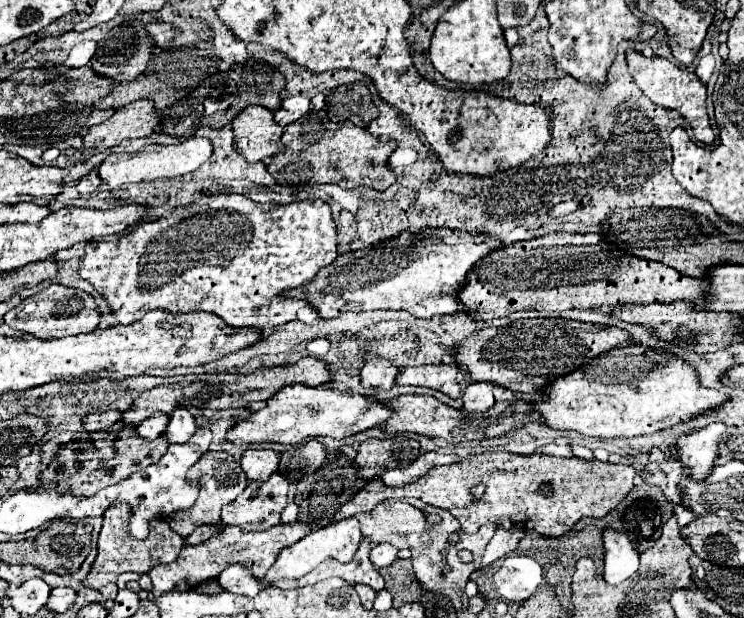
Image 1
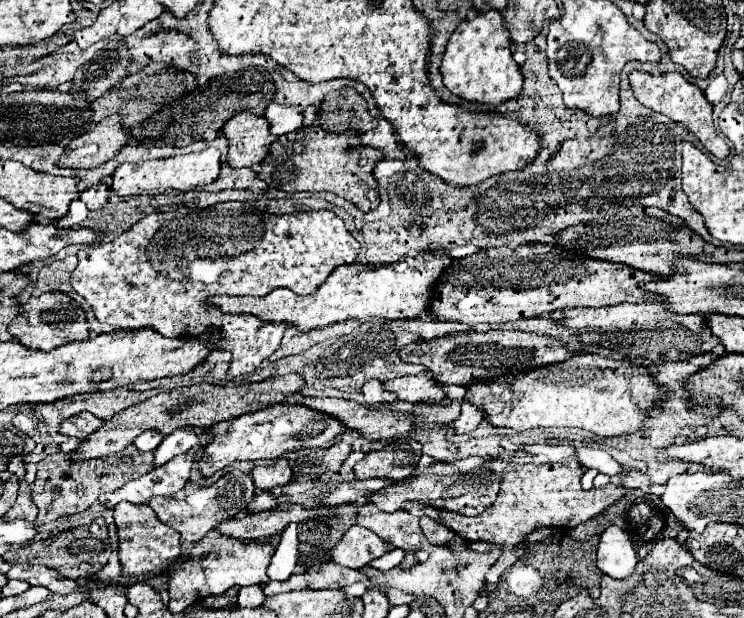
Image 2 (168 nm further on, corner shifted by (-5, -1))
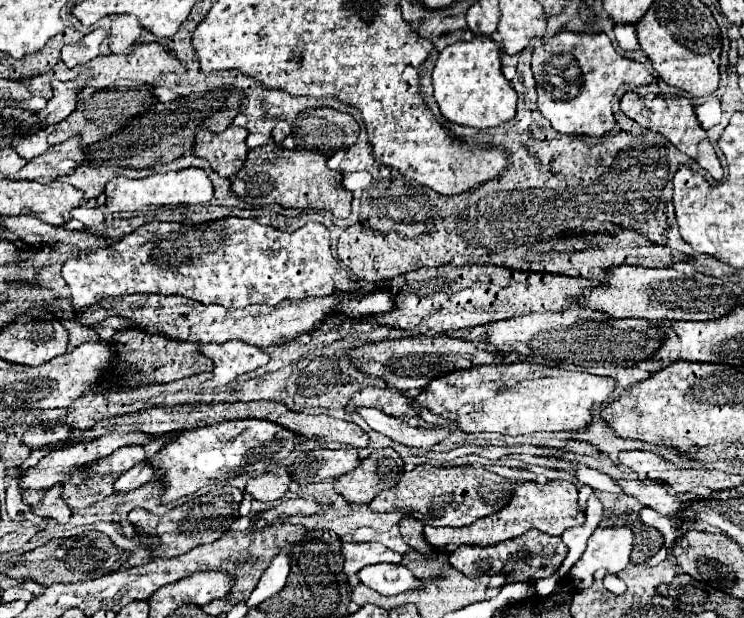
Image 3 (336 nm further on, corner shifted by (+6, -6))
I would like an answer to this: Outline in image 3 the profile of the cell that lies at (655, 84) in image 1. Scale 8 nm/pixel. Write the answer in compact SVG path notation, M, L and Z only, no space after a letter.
M627 92L623 98L621 98L621 110L627 118L635 120L639 126L651 130L651 132L657 132L657 134L663 134L675 148L679 148L683 154L687 154L691 160L695 160L703 170L707 170L711 174L711 178L715 182L723 180L723 168L717 160L717 154L707 138L707 132L701 128L697 116L695 116L695 110L689 102L689 98L683 98L683 96L657 96L653 100L649 98L641 98L637 96L635 92Z

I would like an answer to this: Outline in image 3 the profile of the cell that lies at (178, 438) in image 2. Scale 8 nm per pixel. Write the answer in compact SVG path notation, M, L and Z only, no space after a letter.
M143 462L143 464L139 464L137 468L133 468L133 470L125 472L125 474L121 474L121 476L117 478L117 482L115 482L115 494L131 492L131 490L135 490L135 488L139 488L139 486L143 486L143 484L155 480L155 478L157 478L157 472L151 470L151 468L147 468L147 464Z

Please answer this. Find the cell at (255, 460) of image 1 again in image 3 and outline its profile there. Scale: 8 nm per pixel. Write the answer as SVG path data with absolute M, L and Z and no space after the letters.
M281 466L275 472L267 472L263 476L247 480L245 492L259 502L273 502L273 500L281 500L285 496L285 492L289 490L289 482L291 482L291 478L289 478L285 466Z

